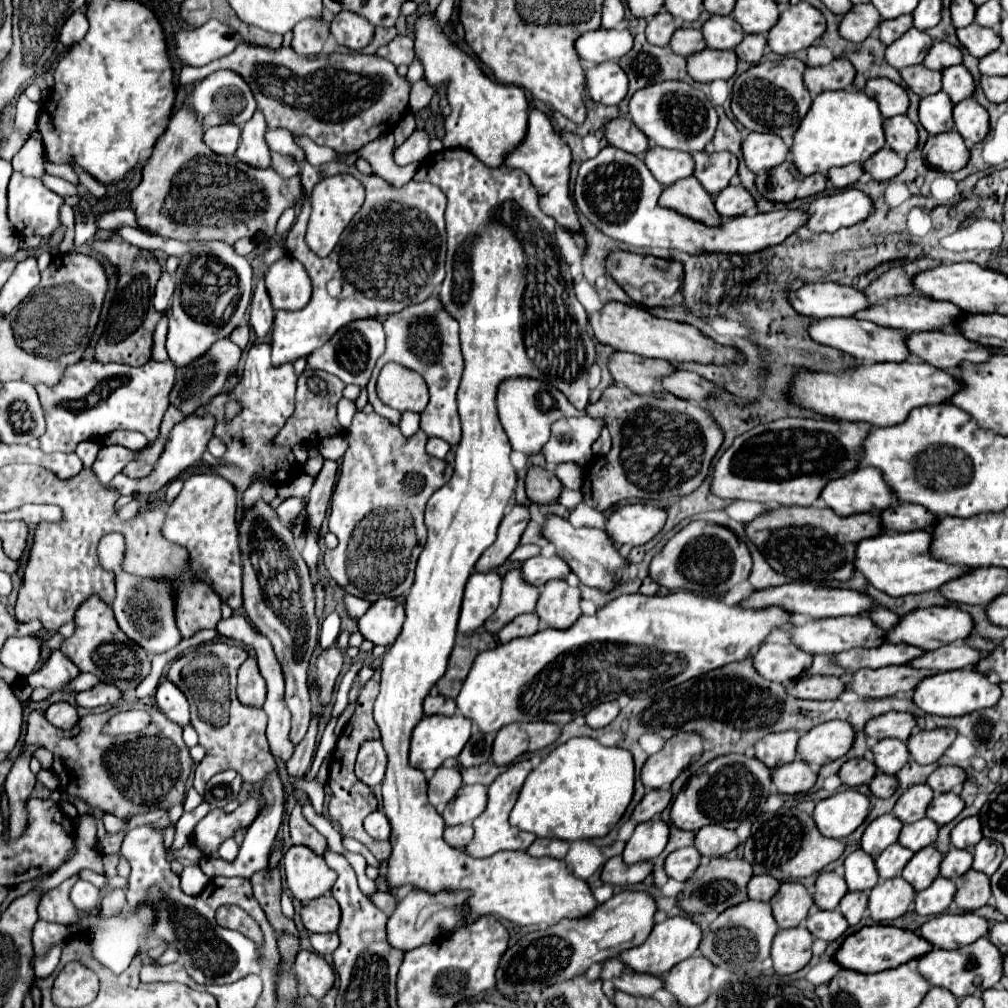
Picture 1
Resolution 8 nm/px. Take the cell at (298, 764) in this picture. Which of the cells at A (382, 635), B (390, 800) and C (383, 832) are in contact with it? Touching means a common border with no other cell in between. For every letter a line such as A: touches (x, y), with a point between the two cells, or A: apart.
A: apart
B: apart
C: apart

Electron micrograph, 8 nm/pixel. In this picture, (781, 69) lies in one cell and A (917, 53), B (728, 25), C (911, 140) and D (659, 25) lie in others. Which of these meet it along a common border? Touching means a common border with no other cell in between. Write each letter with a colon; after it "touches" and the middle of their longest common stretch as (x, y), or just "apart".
A: apart
B: apart
C: apart
D: apart

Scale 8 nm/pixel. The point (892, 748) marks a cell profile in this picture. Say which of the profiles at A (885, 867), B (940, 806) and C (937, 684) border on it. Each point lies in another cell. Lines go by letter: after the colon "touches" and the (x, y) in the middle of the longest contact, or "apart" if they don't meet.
A: apart
B: apart
C: apart

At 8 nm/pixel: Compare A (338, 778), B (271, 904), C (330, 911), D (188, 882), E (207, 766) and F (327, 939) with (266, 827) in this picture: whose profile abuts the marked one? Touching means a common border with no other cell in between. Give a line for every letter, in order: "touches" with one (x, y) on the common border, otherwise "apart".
A: apart
B: touches (258, 871)
C: apart
D: touches (202, 871)
E: touches (267, 776)
F: apart

